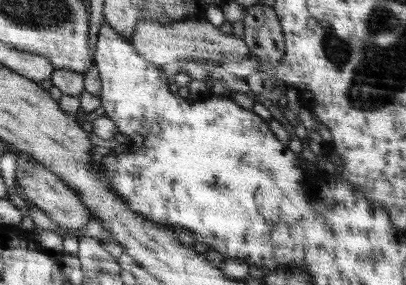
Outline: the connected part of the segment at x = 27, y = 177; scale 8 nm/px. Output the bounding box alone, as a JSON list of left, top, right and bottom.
[16,158,92,233]

